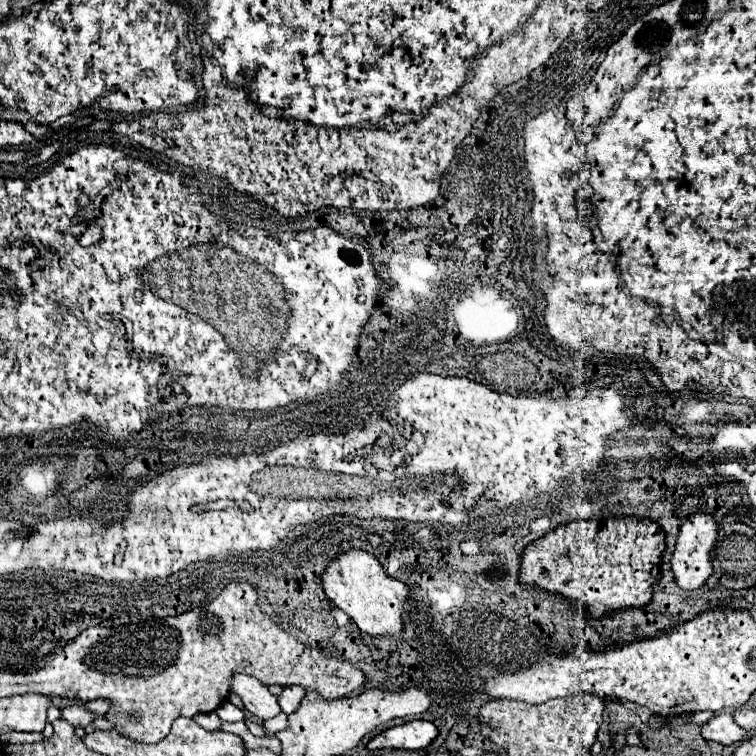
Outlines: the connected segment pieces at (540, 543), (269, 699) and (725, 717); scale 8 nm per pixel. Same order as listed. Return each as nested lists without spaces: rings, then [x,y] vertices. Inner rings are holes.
[[[614,518],[614,520],[574,520],[558,526],[546,536],[530,542],[522,554],[520,584],[536,586],[550,594],[578,602],[588,620],[602,620],[610,612],[644,608],[654,596],[654,584],[660,580],[660,562],[664,554],[664,530],[654,520]]]
[[[236,674],[232,680],[232,692],[236,692],[244,708],[258,720],[268,720],[268,716],[278,716],[278,702],[276,696],[268,692],[264,684],[260,684],[256,678],[246,674]]]
[[[730,712],[718,714],[716,718],[712,718],[710,722],[706,722],[702,726],[702,736],[708,742],[718,742],[718,744],[736,744],[740,740],[746,738],[746,730],[740,728],[736,724],[736,720],[732,720]]]

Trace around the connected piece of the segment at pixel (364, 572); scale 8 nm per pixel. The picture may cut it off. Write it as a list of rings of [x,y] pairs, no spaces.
[[[350,550],[332,560],[322,572],[324,592],[332,600],[332,604],[344,610],[352,622],[360,628],[360,632],[368,636],[384,636],[394,638],[404,632],[404,606],[410,600],[410,588],[400,580],[386,576],[382,564],[368,552]]]

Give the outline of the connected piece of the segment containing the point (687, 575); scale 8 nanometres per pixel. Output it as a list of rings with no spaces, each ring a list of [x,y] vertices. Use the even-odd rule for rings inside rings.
[[[694,512],[690,518],[686,518],[682,522],[678,544],[676,544],[676,550],[672,554],[672,572],[674,572],[674,578],[676,578],[680,588],[684,588],[684,590],[700,588],[708,580],[708,576],[712,574],[710,550],[714,548],[714,544],[718,540],[716,532],[718,532],[716,520],[708,512]]]

